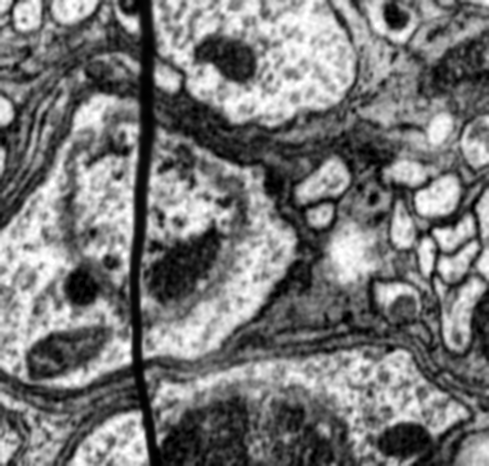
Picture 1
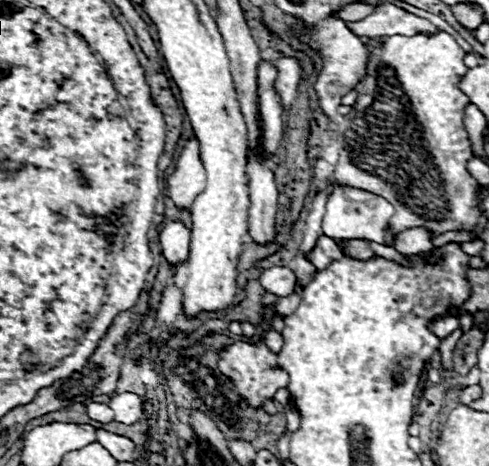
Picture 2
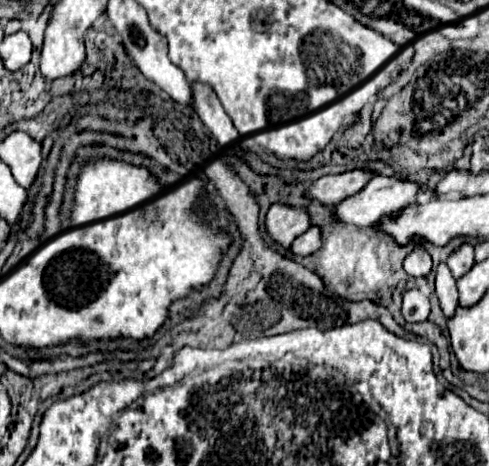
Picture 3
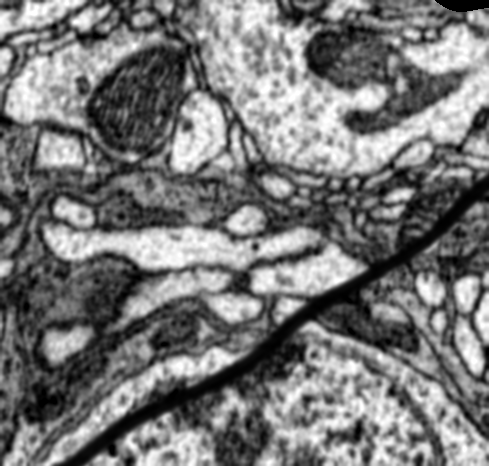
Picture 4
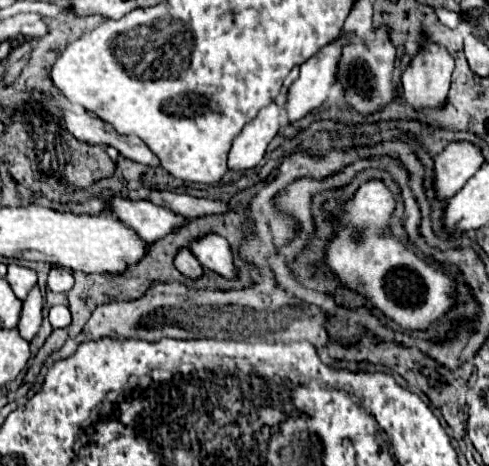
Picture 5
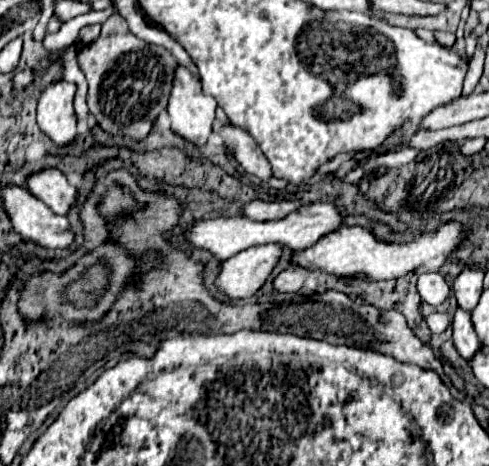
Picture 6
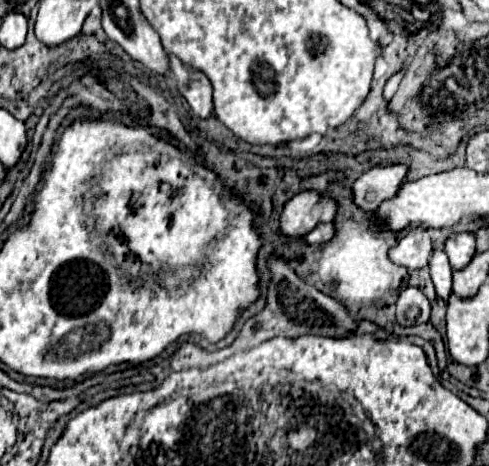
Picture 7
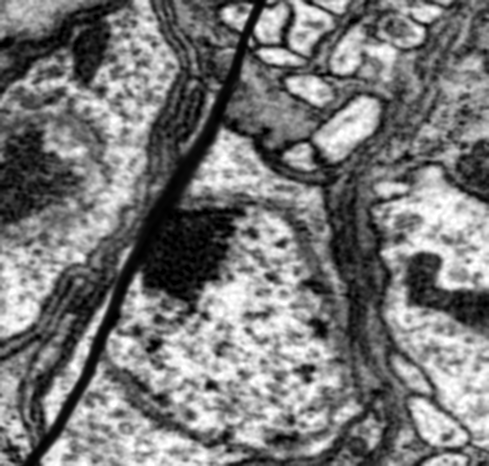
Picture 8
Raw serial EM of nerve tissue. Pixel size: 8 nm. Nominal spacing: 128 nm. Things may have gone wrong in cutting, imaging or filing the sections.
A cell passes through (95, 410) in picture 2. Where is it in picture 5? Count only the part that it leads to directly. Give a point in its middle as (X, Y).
(59, 317)

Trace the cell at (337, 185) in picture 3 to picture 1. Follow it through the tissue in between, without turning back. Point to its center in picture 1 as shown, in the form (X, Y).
(404, 171)

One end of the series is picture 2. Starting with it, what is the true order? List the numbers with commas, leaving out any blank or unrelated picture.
2, 4, 6, 5, 3, 7, 1, 8

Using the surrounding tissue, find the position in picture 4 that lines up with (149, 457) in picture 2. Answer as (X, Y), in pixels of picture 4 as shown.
(475, 269)

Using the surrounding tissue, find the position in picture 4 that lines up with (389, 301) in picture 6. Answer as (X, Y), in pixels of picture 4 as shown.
(380, 287)

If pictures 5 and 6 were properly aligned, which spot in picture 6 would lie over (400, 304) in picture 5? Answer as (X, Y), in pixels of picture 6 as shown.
(88, 304)

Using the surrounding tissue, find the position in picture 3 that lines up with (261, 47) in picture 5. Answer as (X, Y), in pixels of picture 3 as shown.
(230, 51)

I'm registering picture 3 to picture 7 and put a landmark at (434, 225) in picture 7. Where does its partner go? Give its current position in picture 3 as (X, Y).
(429, 218)

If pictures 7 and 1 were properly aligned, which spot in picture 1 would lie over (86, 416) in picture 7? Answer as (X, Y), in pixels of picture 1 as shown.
(99, 415)

